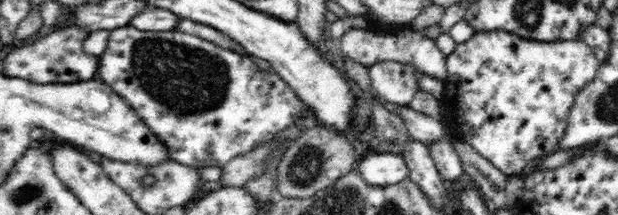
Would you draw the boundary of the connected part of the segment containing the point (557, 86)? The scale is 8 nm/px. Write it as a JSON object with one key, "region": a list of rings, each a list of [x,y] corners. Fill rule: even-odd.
{"region":[[[506,29],[476,32],[466,43],[456,45],[454,53],[446,56],[445,64],[447,73],[443,89],[448,89],[448,93],[443,93],[439,103],[452,135],[463,140],[466,144],[470,144],[480,156],[485,157],[507,176],[520,174],[530,161],[558,149],[558,141],[564,137],[570,109],[574,105],[575,98],[596,77],[600,65],[592,49],[582,40],[530,40],[530,38],[518,36],[518,33],[508,32]]]}

